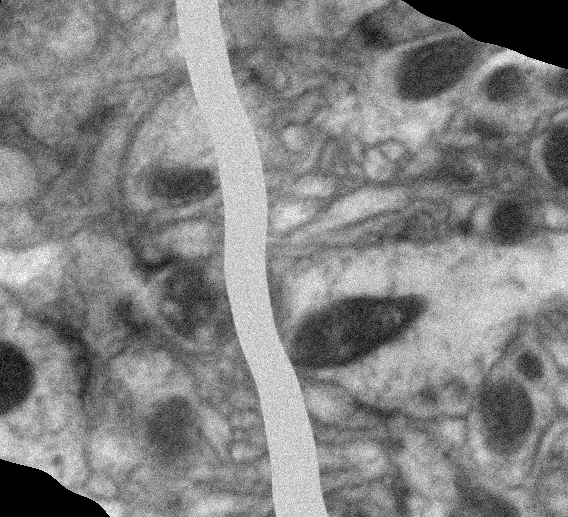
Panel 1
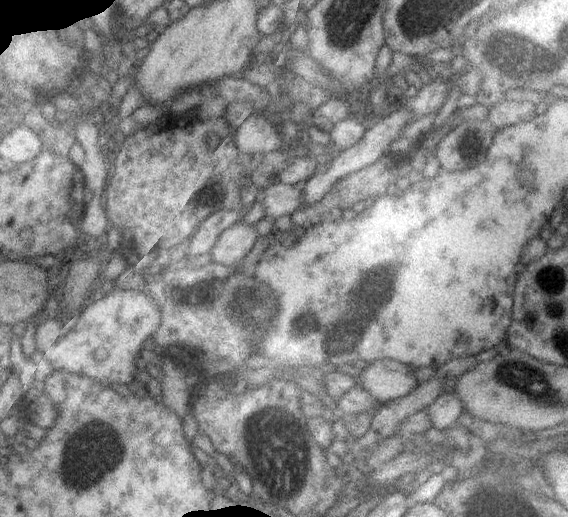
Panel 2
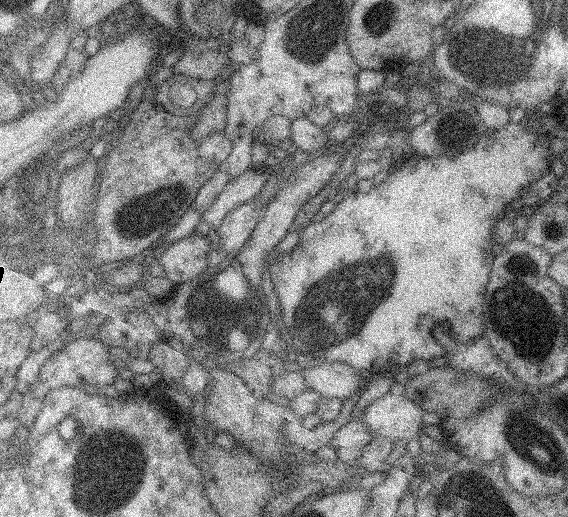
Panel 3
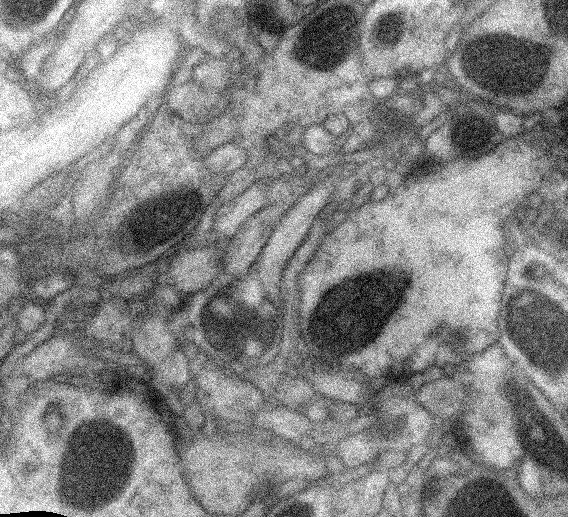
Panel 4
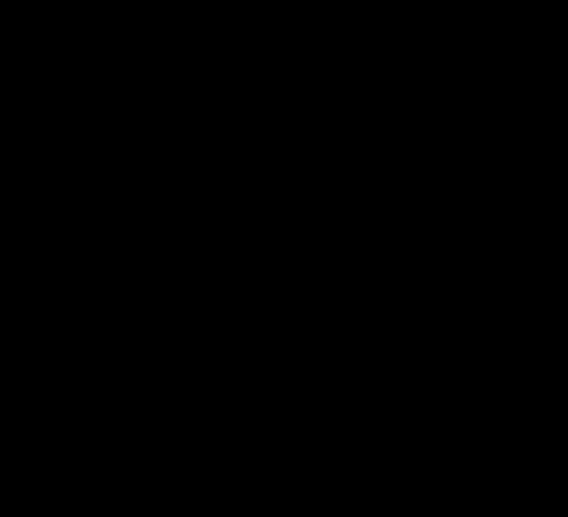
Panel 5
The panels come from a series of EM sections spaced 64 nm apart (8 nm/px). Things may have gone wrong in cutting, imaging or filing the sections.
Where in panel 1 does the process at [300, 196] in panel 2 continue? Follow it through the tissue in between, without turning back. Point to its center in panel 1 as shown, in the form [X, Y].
[288, 213]

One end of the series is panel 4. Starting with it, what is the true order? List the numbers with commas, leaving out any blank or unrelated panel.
4, 3, 1, 2

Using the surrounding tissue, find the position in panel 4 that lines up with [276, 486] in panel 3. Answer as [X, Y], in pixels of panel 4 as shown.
[261, 479]

